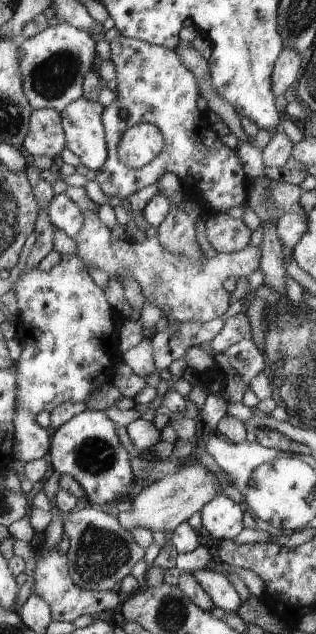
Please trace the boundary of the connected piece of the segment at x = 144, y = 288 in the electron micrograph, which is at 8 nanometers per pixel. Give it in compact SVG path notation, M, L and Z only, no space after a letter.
M83 212L85 220L83 228L74 240L79 252L79 258L87 266L105 270L111 278L119 278L129 274L139 286L146 300L157 304L162 310L162 316L173 315L177 322L196 322L204 326L209 322L222 319L231 303L230 293L223 288L223 282L229 276L247 277L255 272L260 265L260 247L247 247L233 253L219 253L212 258L189 260L177 254L167 252L157 237L146 238L139 243L136 240L125 242L113 238L113 232L97 218L96 212Z

